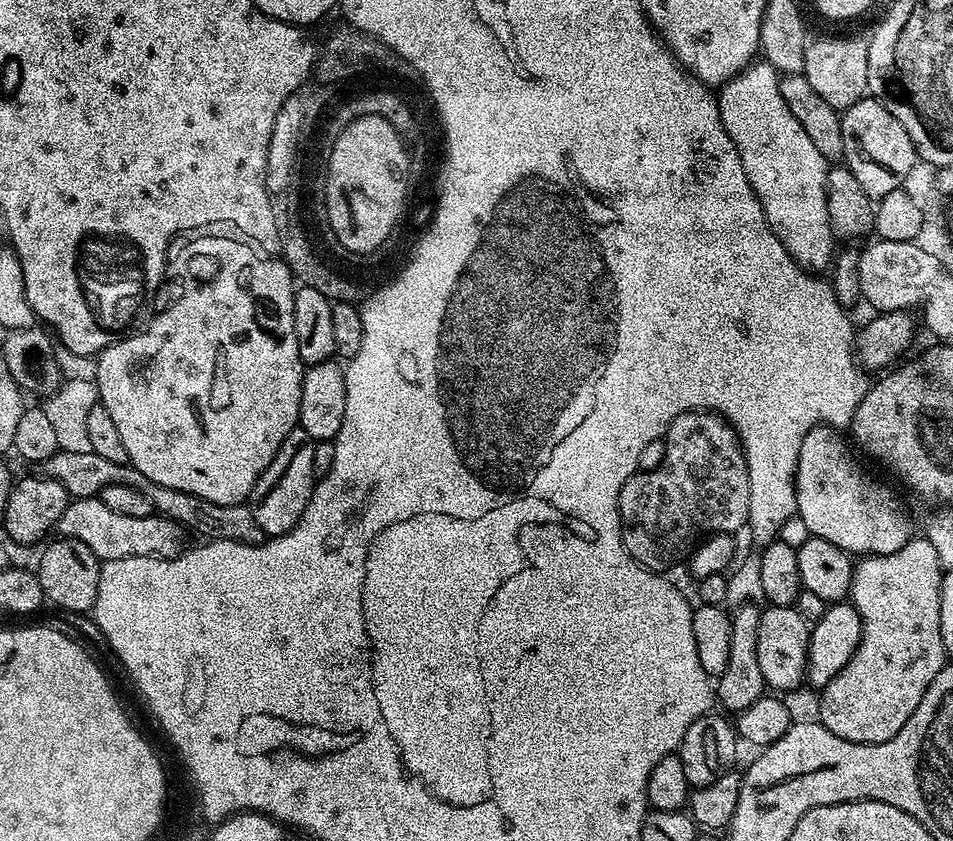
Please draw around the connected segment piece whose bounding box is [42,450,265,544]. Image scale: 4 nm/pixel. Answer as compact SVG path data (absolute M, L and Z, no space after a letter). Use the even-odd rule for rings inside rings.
M59 450L52 457L42 461L42 472L43 475L62 482L62 486L66 486L69 497L72 498L99 497L100 491L106 486L125 484L134 486L136 490L142 490L142 494L146 494L146 498L150 498L153 509L159 515L178 521L187 529L196 528L206 534L205 537L209 539L240 541L243 544L258 544L265 539L264 532L255 521L249 505L243 503L221 506L214 502L208 502L204 498L198 498L197 495L173 490L170 486L162 486L158 482L150 482L150 478L146 478L146 474L142 474L131 464L115 464L93 452L76 454Z

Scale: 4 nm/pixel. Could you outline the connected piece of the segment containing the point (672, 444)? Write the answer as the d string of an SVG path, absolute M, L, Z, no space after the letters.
M683 412L665 431L664 457L654 470L639 470L622 486L620 495L620 533L626 550L643 568L667 573L679 560L687 561L694 549L709 536L736 534L748 523L750 514L750 478L736 431L714 412Z

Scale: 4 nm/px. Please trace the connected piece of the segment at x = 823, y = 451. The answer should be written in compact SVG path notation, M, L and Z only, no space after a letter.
M820 425L810 430L803 439L798 454L796 467L796 511L798 520L801 520L809 529L811 535L826 538L826 542L834 542L843 552L856 558L865 556L885 556L902 550L909 540L913 539L912 520L904 513L900 500L884 484L871 480L862 469L856 465L852 457L853 449L846 444L843 436L837 429L828 425Z

